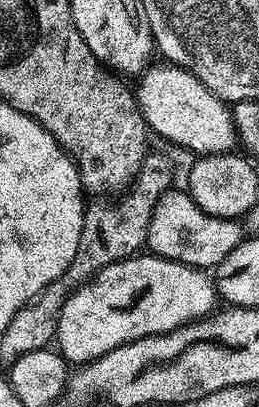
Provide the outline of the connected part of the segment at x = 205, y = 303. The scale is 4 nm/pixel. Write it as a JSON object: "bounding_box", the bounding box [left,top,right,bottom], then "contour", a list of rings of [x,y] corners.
{"bounding_box":[55,256,216,367],"contour":[[[143,256],[127,257],[124,261],[114,261],[105,268],[98,269],[87,281],[76,284],[63,300],[63,305],[59,308],[55,341],[64,361],[68,363],[76,361],[80,367],[86,366],[96,361],[98,357],[104,357],[109,351],[128,345],[130,341],[158,333],[168,333],[177,327],[188,325],[190,321],[208,316],[216,308],[215,282],[206,272],[197,272],[192,265],[184,266],[164,257]]]}

